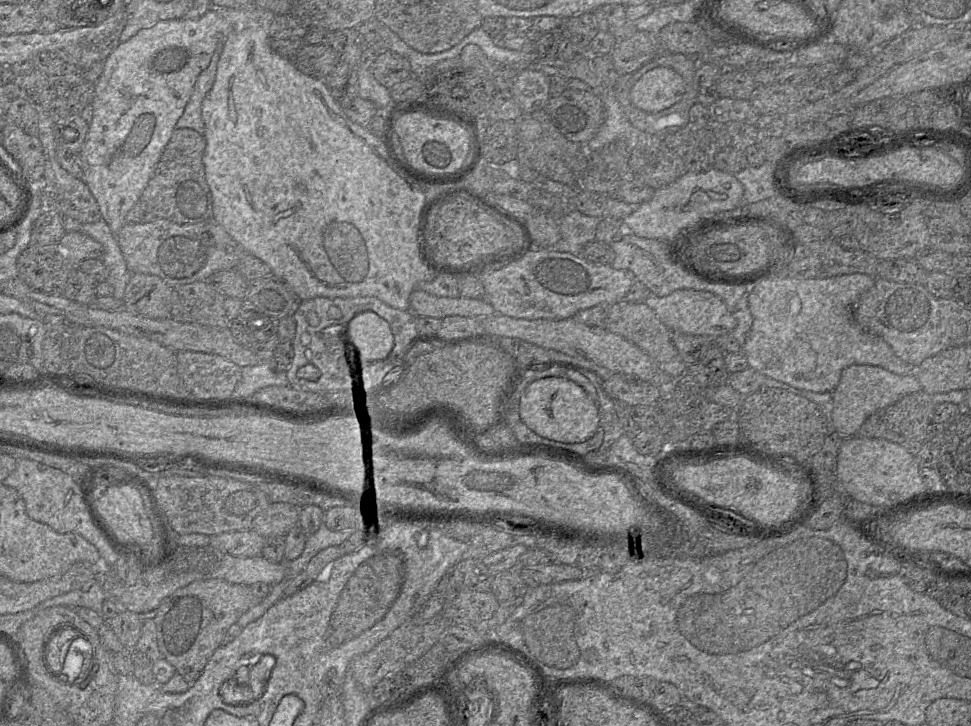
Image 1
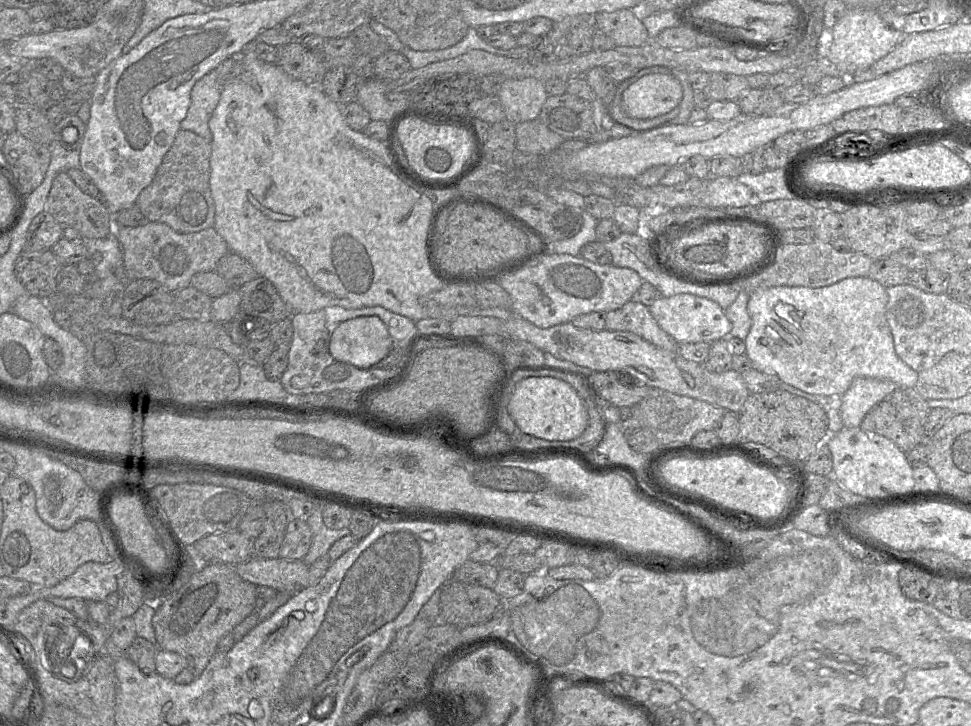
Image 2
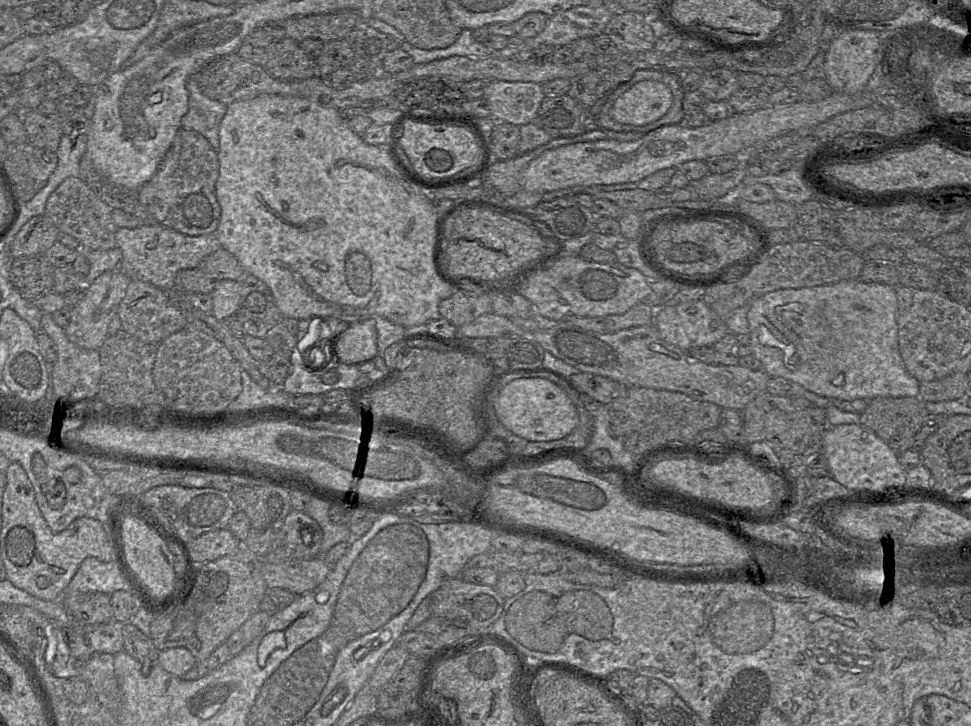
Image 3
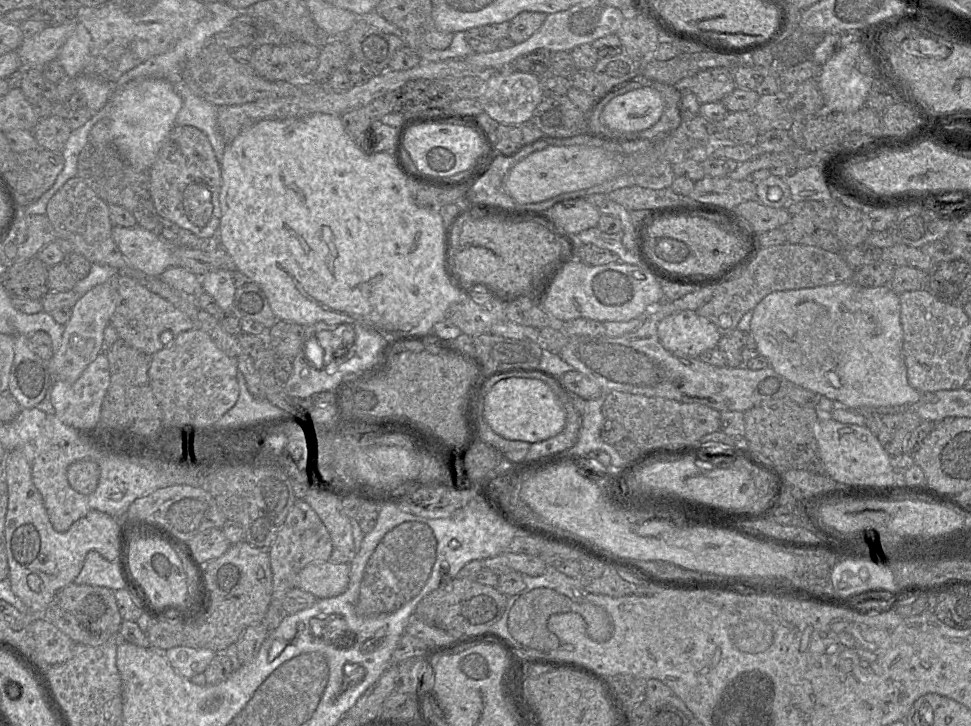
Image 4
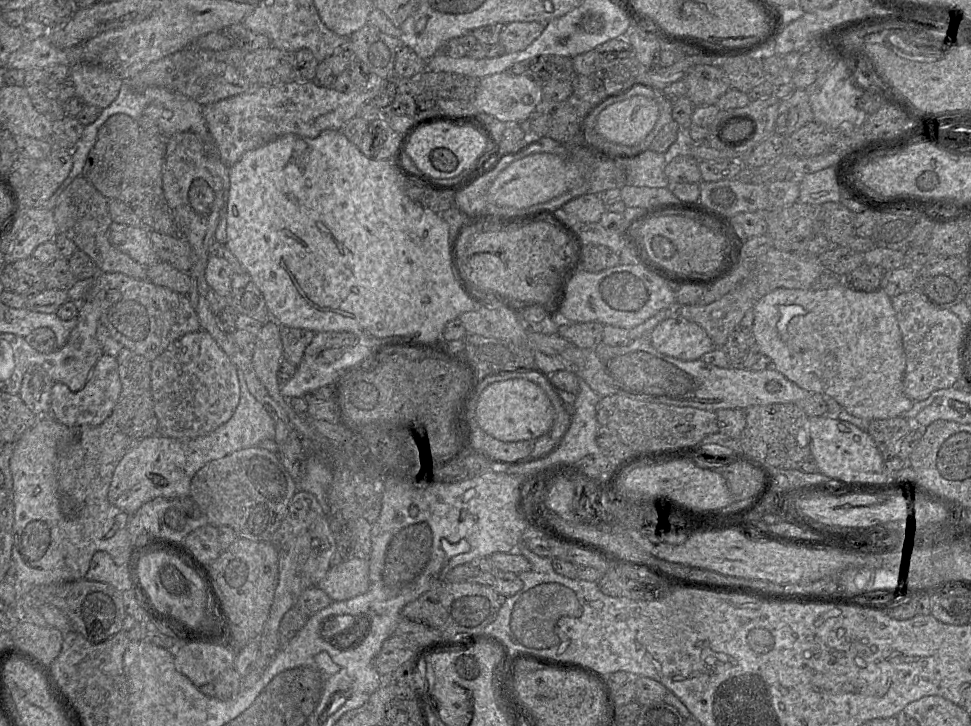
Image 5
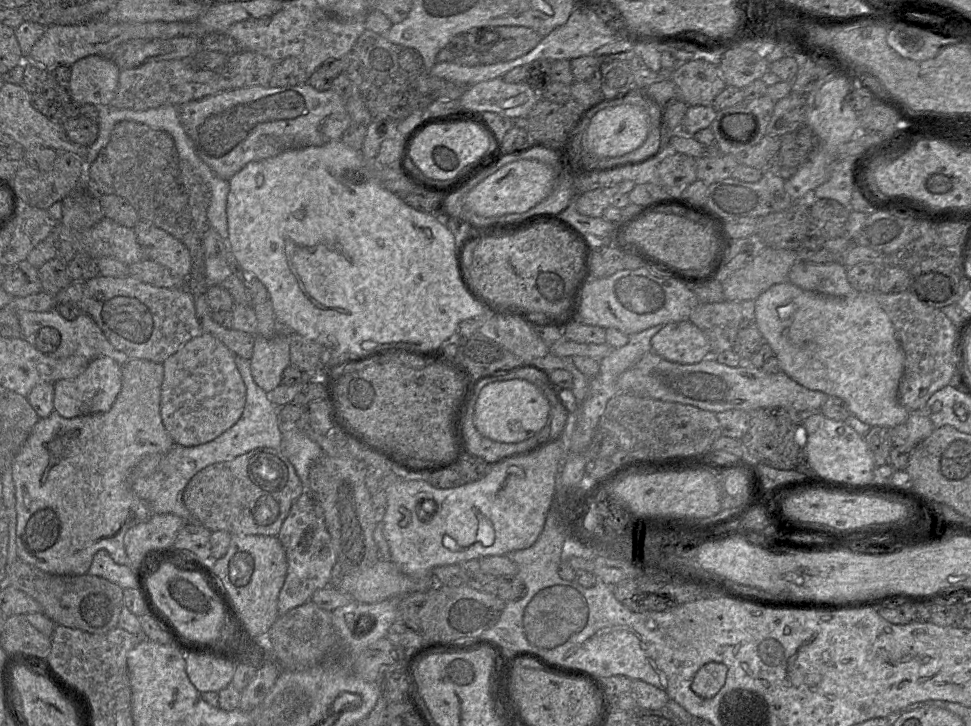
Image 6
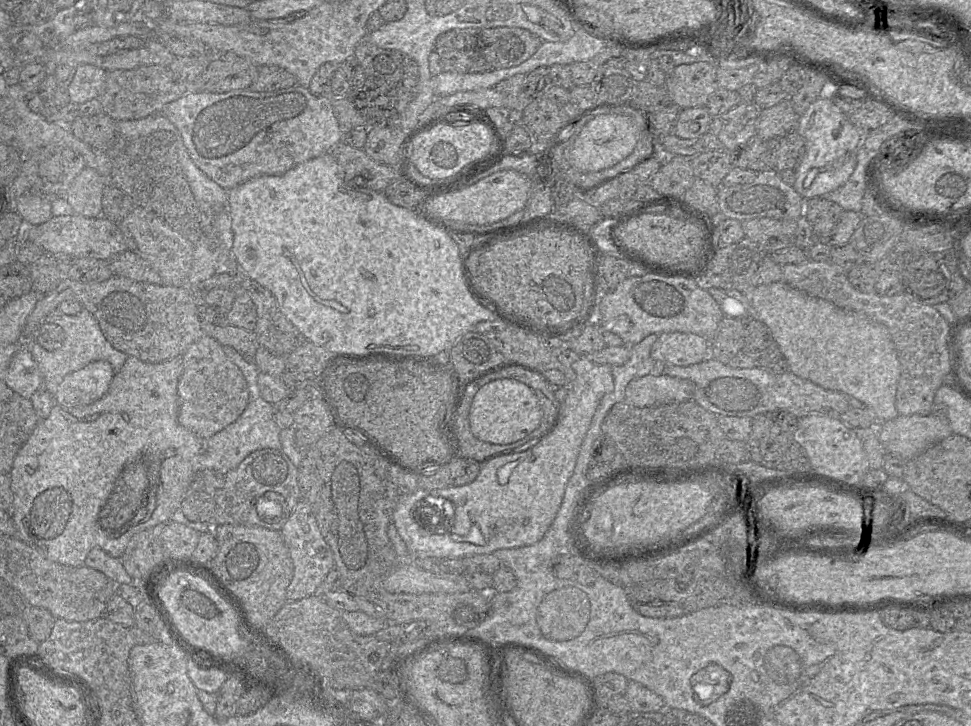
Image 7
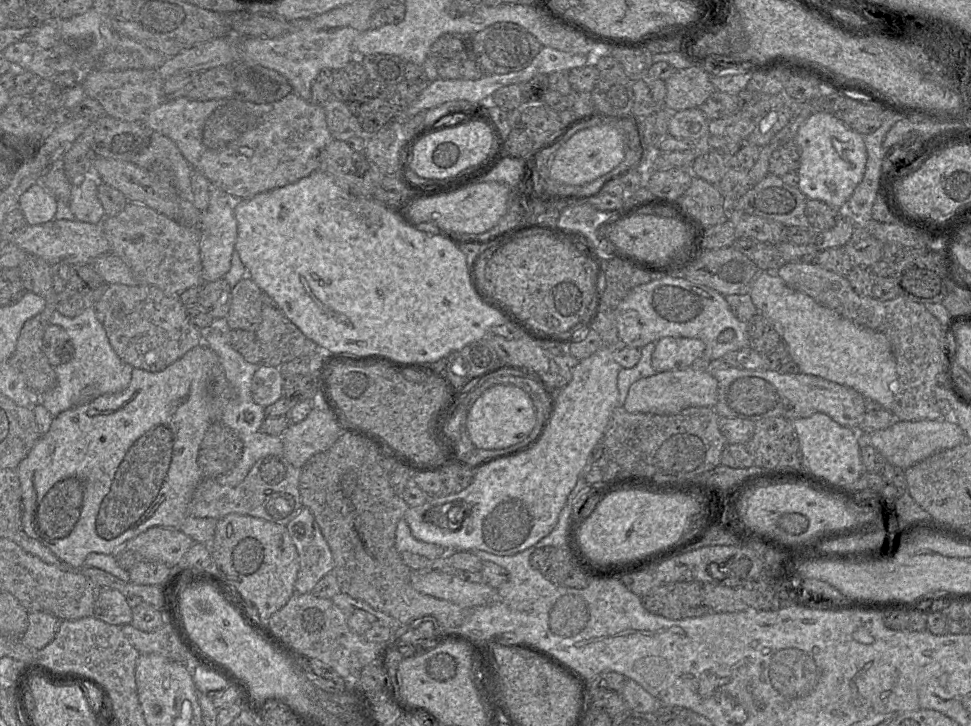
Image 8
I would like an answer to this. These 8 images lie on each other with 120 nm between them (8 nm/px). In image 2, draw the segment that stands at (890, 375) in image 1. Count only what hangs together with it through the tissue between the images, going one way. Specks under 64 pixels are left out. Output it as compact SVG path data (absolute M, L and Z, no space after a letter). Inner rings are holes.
M856 377L840 397L840 415L844 428L860 427L867 412L898 386L890 380Z

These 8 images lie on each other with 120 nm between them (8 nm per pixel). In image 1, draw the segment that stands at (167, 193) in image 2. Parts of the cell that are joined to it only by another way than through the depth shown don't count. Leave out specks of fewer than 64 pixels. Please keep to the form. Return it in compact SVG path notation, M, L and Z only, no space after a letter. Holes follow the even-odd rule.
M191 128L174 129L140 202L145 203L156 218L180 224L194 224L212 218L212 195L205 176L204 135Z

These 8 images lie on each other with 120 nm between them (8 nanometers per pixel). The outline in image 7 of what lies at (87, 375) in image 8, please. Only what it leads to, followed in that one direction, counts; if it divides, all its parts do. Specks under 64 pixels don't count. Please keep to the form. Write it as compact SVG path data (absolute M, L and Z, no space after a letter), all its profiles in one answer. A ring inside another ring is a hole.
M57 308L45 318L45 322L54 323L62 327L64 331L64 342L59 349L47 351L34 338L24 338L23 332L22 341L16 343L25 344L42 373L43 388L52 396L55 395L66 375L84 368L91 362L99 360L107 361L111 364L115 373L117 373L127 360L128 355L115 349L107 341L96 318L84 308L77 315L66 315Z

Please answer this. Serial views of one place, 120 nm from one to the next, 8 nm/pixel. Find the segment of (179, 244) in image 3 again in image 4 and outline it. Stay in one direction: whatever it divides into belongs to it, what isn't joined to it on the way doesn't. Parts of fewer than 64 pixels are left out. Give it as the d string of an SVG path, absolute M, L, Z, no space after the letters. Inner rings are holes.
M113 226L112 236L129 263L147 275L160 276L167 268L176 266L174 248L178 246L144 227Z

